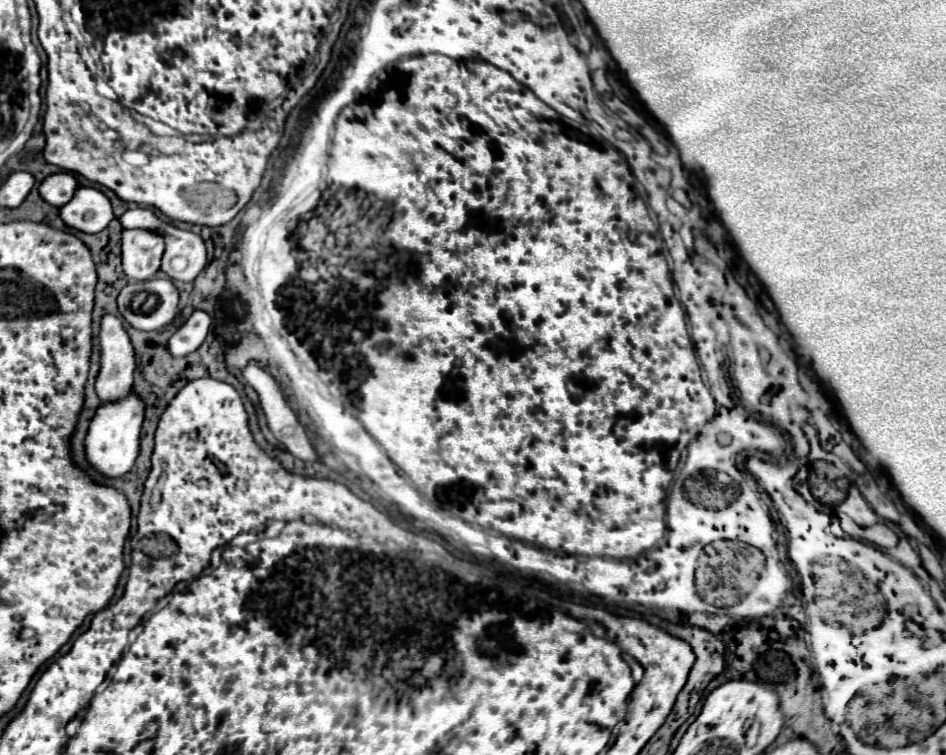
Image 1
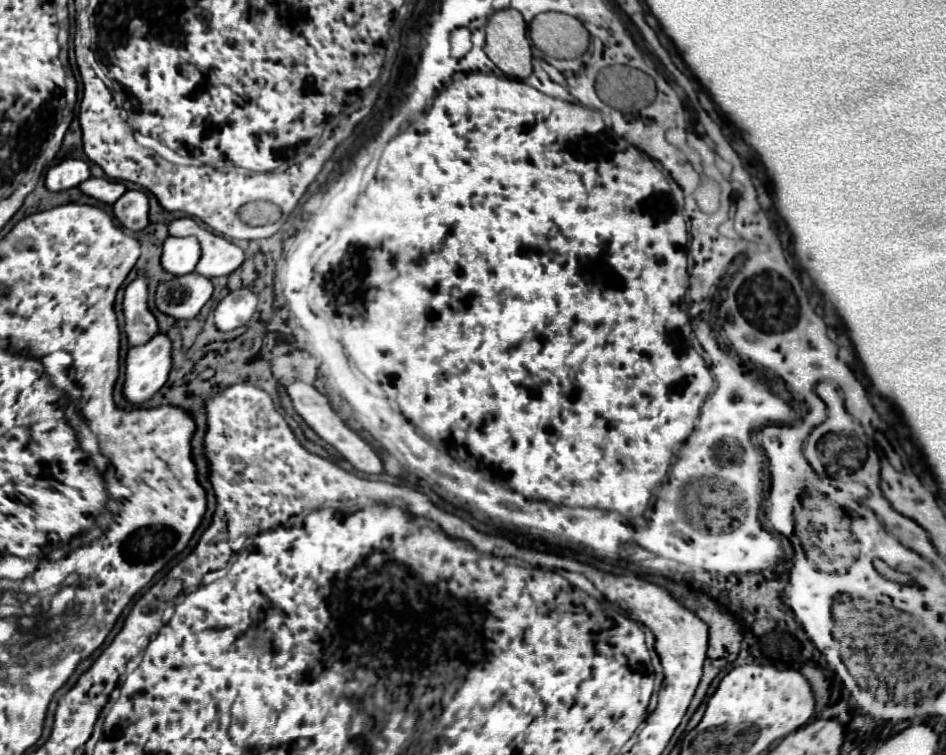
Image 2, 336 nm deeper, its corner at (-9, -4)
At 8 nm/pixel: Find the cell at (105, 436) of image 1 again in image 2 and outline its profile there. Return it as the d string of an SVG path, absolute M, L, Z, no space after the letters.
M157 333L145 345L131 347L127 353L127 371L123 393L133 405L143 405L167 381L171 371L171 339Z

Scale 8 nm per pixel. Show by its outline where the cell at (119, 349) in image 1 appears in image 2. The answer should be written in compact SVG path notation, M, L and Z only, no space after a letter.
M137 277L129 287L125 289L123 297L123 313L125 313L125 333L129 339L129 345L141 345L149 341L157 331L157 319L149 311L149 283L145 277Z

